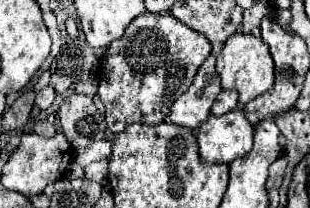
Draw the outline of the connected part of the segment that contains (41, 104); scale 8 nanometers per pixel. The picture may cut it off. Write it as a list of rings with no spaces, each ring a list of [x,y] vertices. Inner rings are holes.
[[[48,85],[48,87],[44,87],[42,91],[38,91],[38,93],[36,93],[36,101],[34,101],[34,103],[36,103],[36,107],[38,107],[38,109],[48,109],[48,107],[52,105],[54,97],[56,97],[56,91]]]

